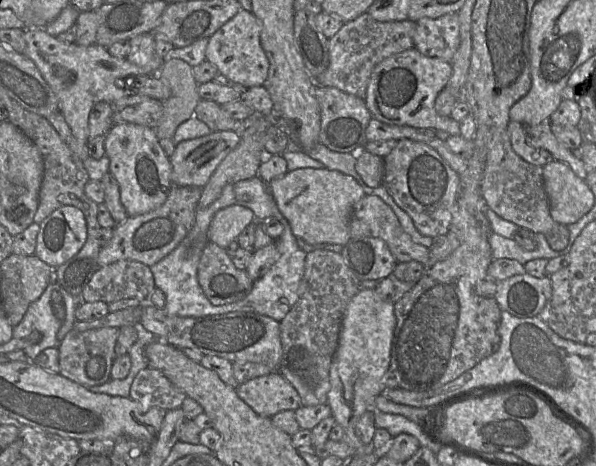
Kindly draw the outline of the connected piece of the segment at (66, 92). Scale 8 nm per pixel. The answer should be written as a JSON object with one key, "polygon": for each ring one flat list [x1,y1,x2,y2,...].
{"polygon":[[44,28,24,29,24,40,23,54,34,62,56,95,58,111,63,115,72,134,84,144,88,141,88,119,92,107,100,101,114,103,121,98,131,96,132,90,118,87,115,80,144,75,142,69,129,62,127,58,112,56,107,48,96,43,82,46,75,42,62,42,56,36,47,34]]}

